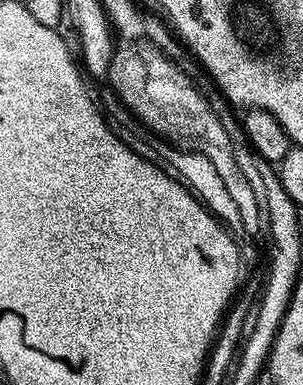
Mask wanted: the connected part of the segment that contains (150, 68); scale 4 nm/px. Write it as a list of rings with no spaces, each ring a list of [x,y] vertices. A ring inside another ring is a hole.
[[[125,34],[119,40],[119,47],[113,57],[113,63],[109,65],[107,79],[113,83],[117,96],[126,104],[128,111],[136,116],[150,132],[157,133],[162,140],[184,149],[186,152],[203,154],[214,163],[226,189],[230,191],[235,206],[239,208],[239,216],[243,221],[244,232],[249,237],[258,239],[262,235],[259,222],[258,206],[255,194],[248,185],[247,178],[243,177],[235,161],[233,144],[223,130],[222,124],[215,124],[215,120],[209,116],[209,112],[203,110],[205,118],[195,118],[189,114],[189,108],[185,108],[185,78],[190,73],[178,61],[171,59],[159,46],[152,44],[137,34]]]

